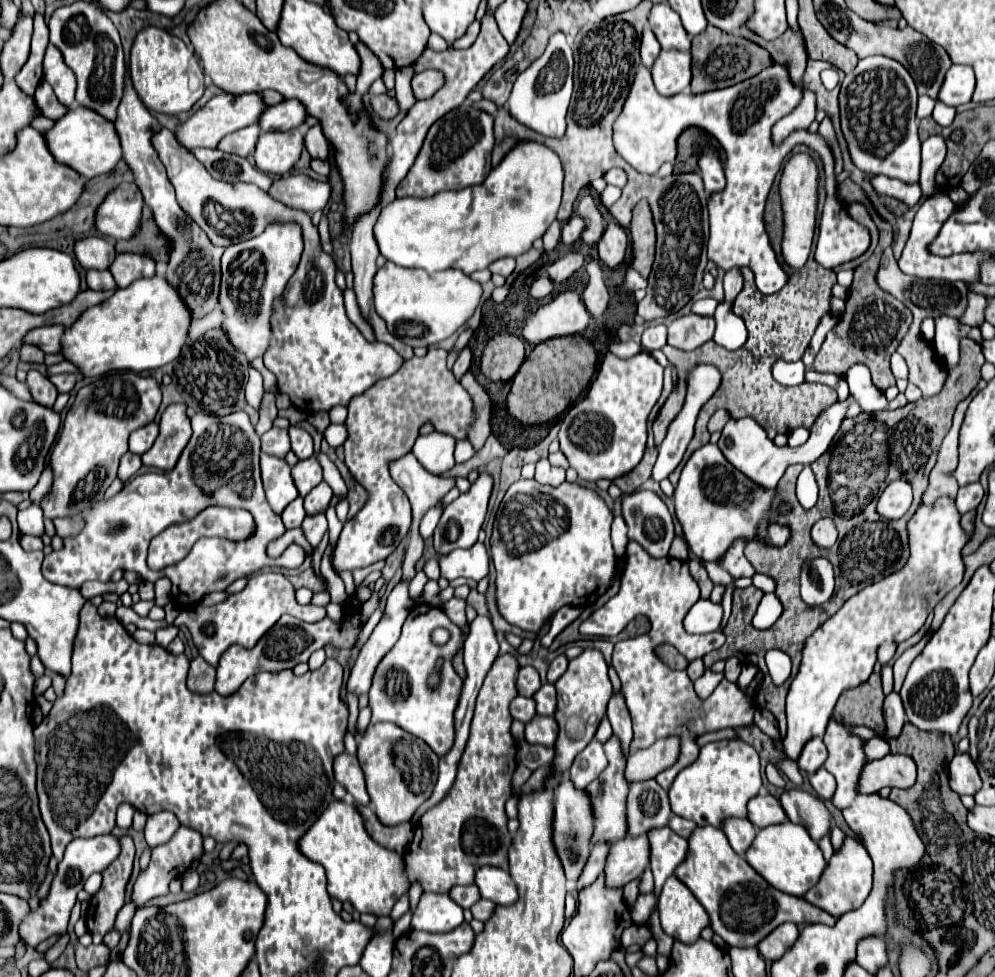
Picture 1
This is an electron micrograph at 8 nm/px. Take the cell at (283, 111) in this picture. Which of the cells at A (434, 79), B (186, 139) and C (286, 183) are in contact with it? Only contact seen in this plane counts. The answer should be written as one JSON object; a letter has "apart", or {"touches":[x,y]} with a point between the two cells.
{"A":"apart","B":{"touches":[262,115]},"C":"apart"}

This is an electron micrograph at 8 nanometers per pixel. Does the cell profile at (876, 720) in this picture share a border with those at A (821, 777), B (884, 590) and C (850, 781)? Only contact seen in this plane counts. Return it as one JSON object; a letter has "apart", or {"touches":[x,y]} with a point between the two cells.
{"A":"apart","B":{"touches":[848,689]},"C":{"touches":[841,720]}}

